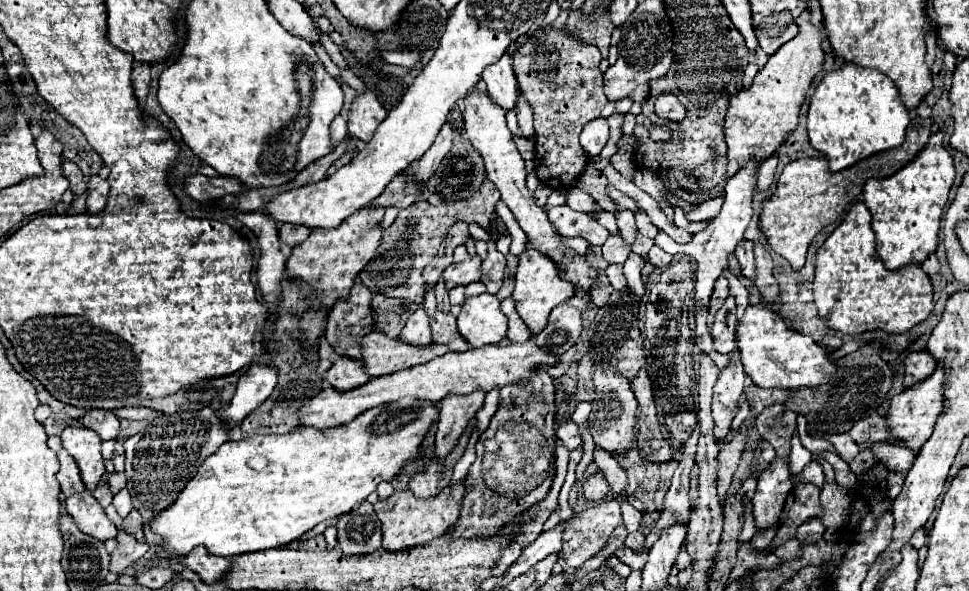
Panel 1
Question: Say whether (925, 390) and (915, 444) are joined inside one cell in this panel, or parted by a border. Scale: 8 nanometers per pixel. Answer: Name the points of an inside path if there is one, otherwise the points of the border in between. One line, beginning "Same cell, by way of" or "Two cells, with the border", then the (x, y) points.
Same cell, by way of (917, 418), (921, 433)

